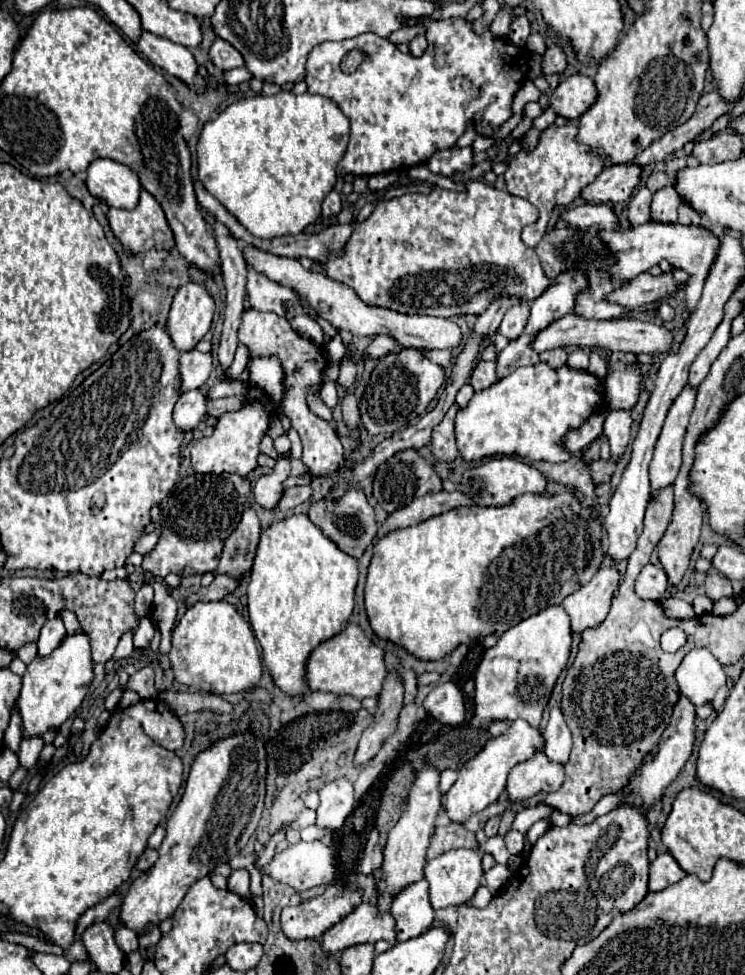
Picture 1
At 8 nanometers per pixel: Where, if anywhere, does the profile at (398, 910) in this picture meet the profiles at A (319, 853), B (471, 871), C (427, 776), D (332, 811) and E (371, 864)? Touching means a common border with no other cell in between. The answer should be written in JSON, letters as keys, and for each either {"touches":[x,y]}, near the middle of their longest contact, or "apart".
{"A":"apart","B":{"touches":[428,894]},"C":{"touches":[403,889]},"D":"apart","E":"apart"}

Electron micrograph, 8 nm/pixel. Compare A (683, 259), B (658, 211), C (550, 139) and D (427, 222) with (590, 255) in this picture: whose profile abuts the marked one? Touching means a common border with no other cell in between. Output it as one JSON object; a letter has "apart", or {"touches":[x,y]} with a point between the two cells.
{"A":{"touches":[615,258]},"B":"apart","C":{"touches":[540,240]},"D":{"touches":[541,265]}}

